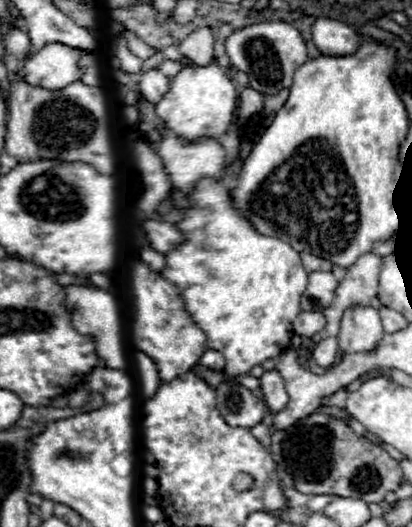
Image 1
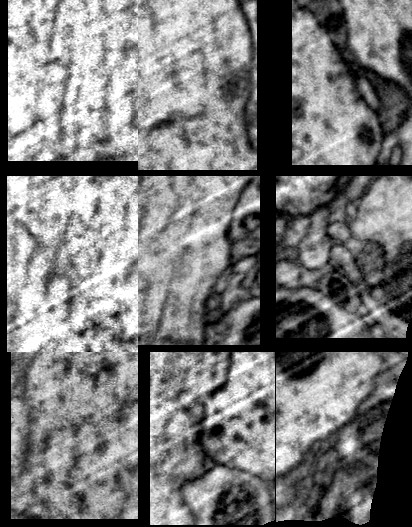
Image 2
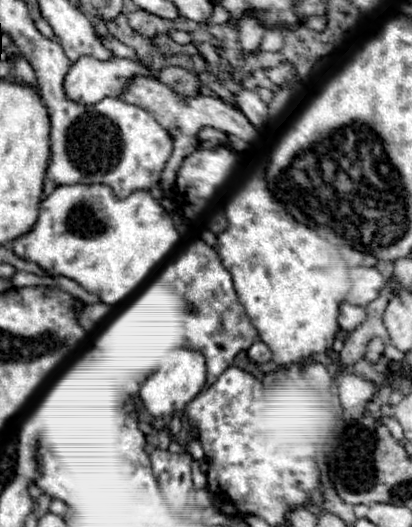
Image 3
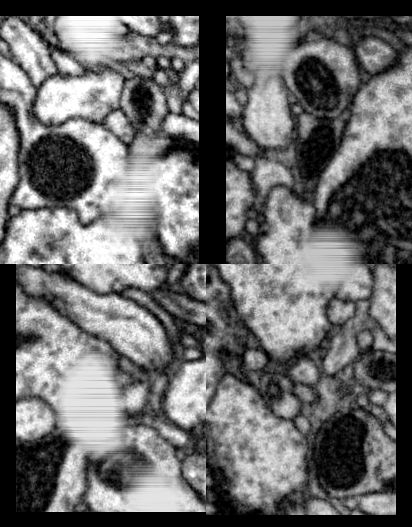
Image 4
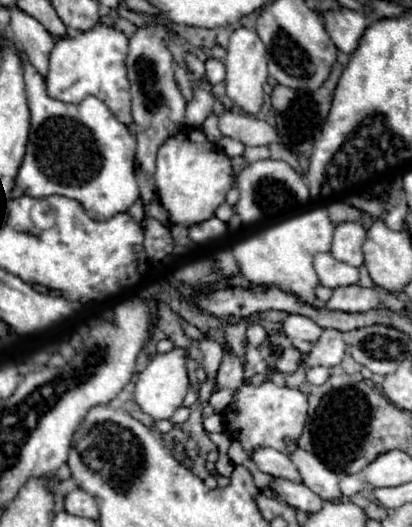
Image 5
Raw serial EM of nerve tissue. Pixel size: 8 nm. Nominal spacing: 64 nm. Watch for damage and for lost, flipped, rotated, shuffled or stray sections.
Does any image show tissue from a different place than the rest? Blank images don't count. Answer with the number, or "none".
2

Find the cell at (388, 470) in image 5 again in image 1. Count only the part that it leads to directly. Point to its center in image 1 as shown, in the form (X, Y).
(353, 515)

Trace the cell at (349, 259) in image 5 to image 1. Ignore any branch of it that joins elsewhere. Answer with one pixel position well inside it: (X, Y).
(322, 288)

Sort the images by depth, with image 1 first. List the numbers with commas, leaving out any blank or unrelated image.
1, 3, 4, 5

